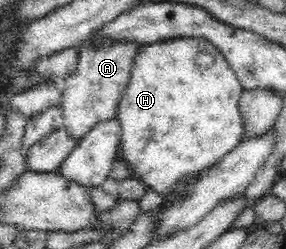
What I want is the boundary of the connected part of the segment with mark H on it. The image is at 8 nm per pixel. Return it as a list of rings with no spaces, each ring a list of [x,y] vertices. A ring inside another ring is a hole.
[[[201,37],[148,43],[135,57],[123,97],[117,109],[121,125],[119,149],[134,176],[147,185],[147,189],[160,195],[174,193],[183,181],[200,178],[208,168],[218,163],[242,140],[245,123],[239,110],[243,91],[233,69],[220,50]]]

